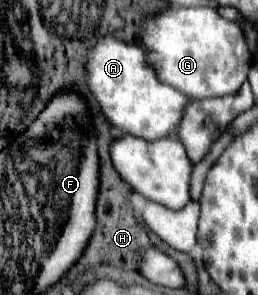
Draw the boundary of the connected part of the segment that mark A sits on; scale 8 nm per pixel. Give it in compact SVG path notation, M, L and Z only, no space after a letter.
M113 37L99 39L87 57L87 73L89 91L99 101L103 115L113 127L121 127L125 133L151 141L169 137L179 129L189 97L159 81L159 73L149 63L147 51L141 45L115 41Z

